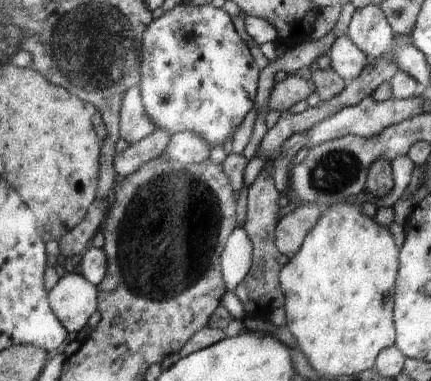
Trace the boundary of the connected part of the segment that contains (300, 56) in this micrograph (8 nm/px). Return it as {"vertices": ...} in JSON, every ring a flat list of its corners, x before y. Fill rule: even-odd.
{"vertices":[[332,29,319,39,312,39,286,49,279,59,268,63,263,69,264,78,260,78,260,102,256,102,256,113,259,113,268,101,275,84,275,75,278,72,282,71,288,75,293,75,294,72,298,72,302,68,308,68,321,54,325,54,330,50,336,39,336,34]]}

